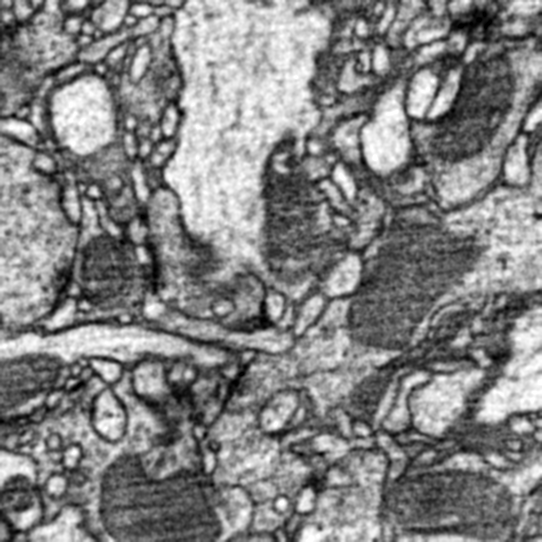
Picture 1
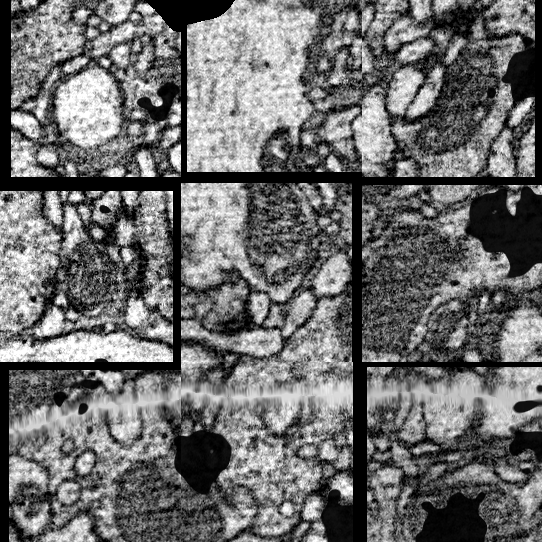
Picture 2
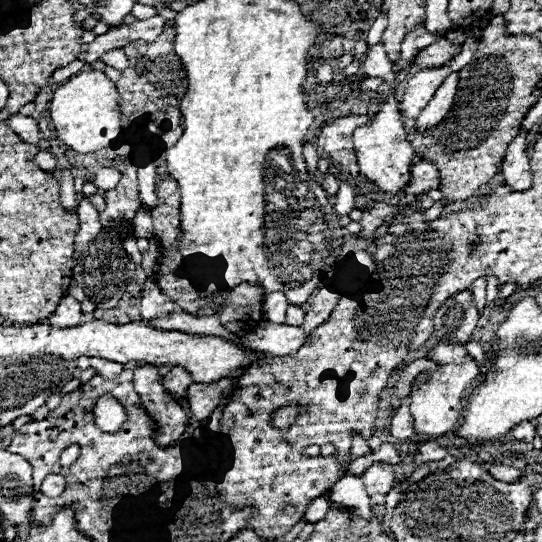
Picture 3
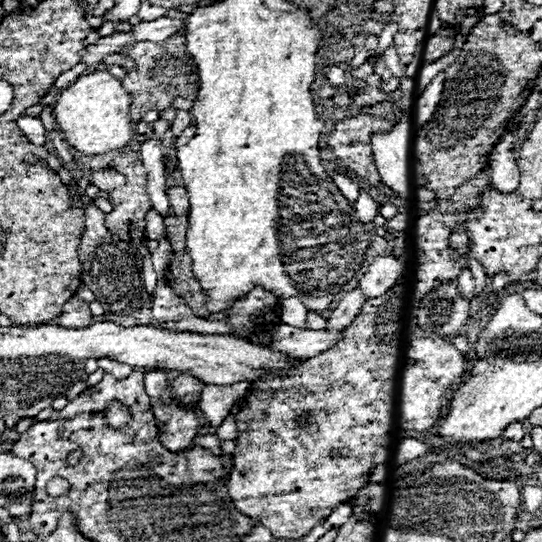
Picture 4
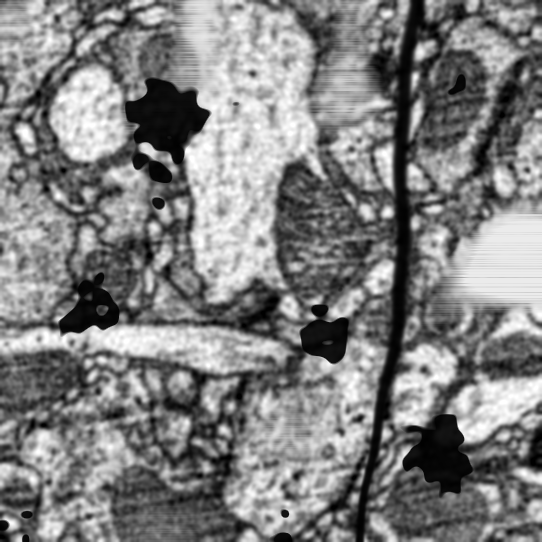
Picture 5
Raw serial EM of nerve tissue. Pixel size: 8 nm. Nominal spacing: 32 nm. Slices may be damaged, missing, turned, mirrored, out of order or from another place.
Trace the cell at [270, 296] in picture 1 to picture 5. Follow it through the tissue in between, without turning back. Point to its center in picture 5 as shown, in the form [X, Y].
[289, 308]

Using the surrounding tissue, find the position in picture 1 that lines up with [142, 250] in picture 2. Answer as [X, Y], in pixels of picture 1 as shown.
[157, 251]

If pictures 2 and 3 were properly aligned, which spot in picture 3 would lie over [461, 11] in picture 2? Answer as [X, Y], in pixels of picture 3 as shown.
[475, 15]

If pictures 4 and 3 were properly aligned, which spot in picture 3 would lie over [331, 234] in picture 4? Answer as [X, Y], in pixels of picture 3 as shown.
[312, 231]

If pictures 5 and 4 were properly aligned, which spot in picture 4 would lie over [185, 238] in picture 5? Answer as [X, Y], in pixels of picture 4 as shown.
[183, 237]

